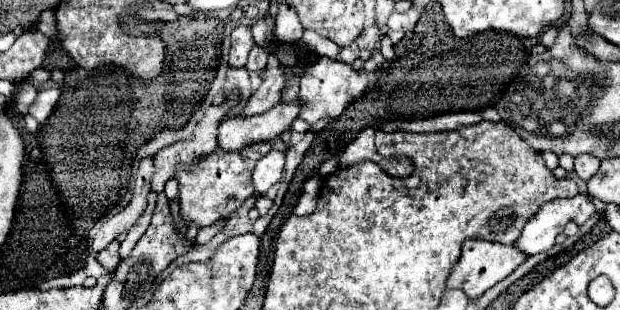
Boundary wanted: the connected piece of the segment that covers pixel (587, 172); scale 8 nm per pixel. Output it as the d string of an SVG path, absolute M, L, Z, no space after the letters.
M580 154L574 158L574 172L582 180L590 180L598 172L598 168L600 168L600 160L592 154Z

